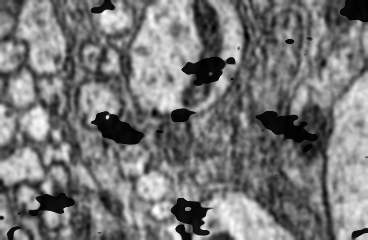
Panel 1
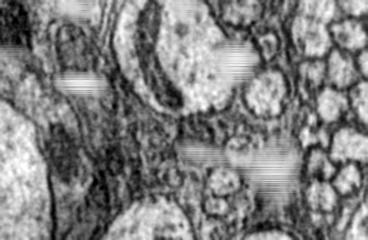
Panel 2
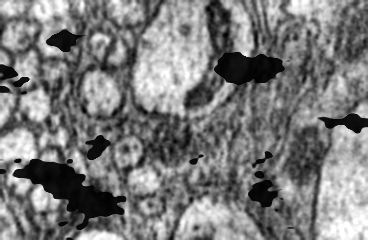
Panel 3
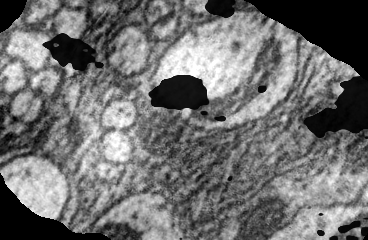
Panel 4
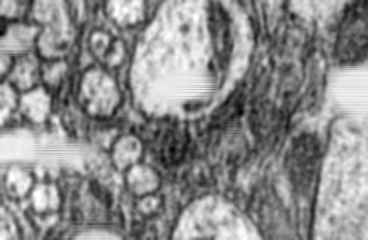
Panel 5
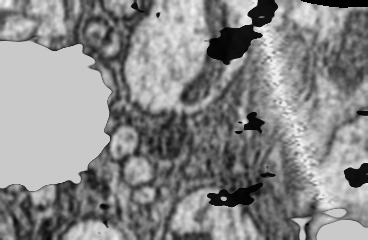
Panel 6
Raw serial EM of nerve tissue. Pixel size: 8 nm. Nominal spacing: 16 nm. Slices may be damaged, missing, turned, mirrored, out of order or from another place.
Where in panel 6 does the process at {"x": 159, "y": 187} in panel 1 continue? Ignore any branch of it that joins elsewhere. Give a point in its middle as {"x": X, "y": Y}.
{"x": 137, "y": 171}

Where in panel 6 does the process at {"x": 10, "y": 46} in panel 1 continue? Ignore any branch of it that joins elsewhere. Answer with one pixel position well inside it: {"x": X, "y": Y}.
{"x": 16, "y": 28}

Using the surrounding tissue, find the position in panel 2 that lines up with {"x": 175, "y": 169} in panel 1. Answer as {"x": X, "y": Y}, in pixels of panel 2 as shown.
{"x": 198, "y": 168}

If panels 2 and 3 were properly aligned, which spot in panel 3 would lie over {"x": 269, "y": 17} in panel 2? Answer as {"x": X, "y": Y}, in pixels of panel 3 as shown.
{"x": 98, "y": 17}

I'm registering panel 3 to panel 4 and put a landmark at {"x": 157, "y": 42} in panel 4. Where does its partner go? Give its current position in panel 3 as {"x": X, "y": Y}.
{"x": 118, "y": 70}

